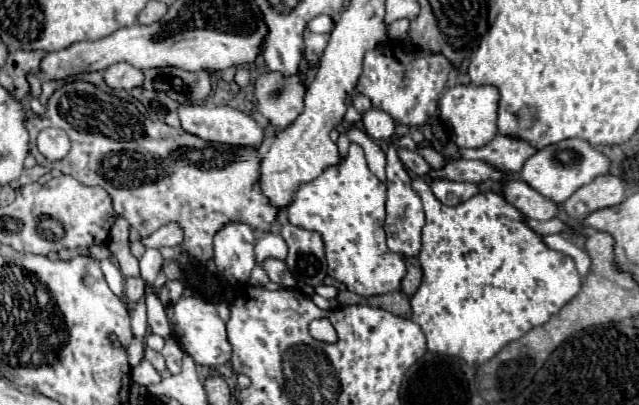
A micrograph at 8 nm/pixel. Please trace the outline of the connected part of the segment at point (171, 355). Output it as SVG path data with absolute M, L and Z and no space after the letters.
M167 340L165 342L165 348L161 350L165 362L167 362L167 368L171 374L179 374L181 372L181 356L183 352L177 348L177 344L173 340Z

